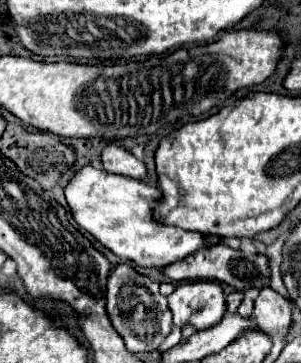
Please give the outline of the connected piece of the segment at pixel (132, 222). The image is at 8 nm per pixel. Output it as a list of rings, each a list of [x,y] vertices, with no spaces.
[[[110,145],[102,151],[102,165],[108,173],[94,167],[80,169],[66,185],[64,195],[76,223],[90,235],[94,235],[114,255],[124,261],[134,261],[142,267],[164,269],[166,265],[182,261],[182,257],[188,257],[190,253],[206,247],[206,235],[164,225],[154,217],[154,209],[156,205],[160,205],[162,193],[158,191],[158,187],[138,181],[146,179],[148,171],[146,165],[138,161],[130,151]]]

